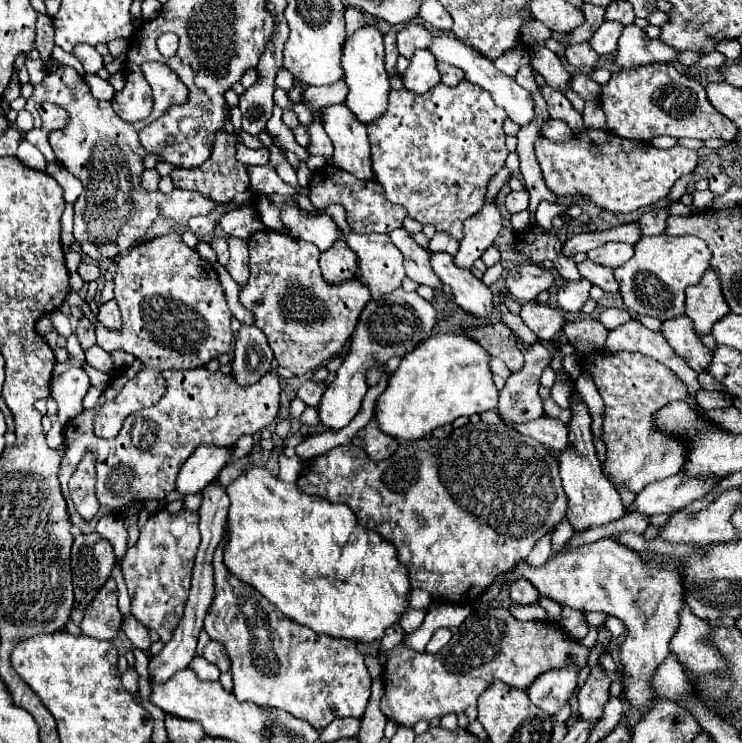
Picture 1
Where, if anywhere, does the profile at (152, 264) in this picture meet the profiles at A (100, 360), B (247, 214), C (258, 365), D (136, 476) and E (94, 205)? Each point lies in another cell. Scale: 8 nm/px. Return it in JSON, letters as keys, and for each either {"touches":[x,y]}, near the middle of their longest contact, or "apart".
{"A":{"touches":[101,348]},"B":"apart","C":{"touches":[232,343]},"D":{"touches":[143,408]},"E":{"touches":[131,248]}}

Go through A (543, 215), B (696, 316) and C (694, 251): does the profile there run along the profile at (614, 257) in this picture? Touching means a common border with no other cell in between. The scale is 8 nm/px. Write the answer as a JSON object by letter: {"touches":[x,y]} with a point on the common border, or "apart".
{"A":"apart","B":"apart","C":{"touches":[626,261]}}

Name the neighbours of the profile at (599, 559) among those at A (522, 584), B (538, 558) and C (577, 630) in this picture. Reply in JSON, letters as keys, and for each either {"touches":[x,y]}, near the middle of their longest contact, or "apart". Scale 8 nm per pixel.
{"A":{"touches":[531,583]},"B":{"touches":[537,566]},"C":{"touches":[574,609]}}

